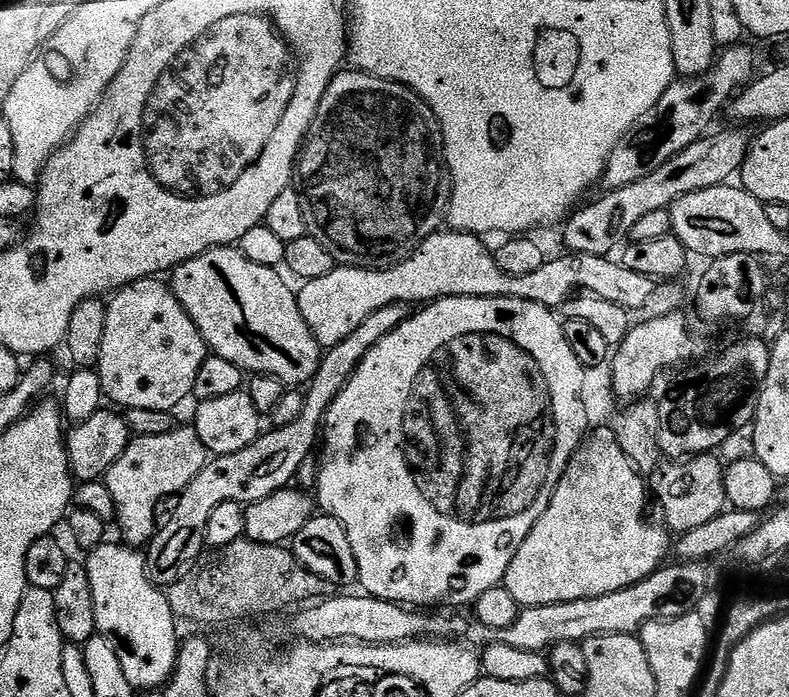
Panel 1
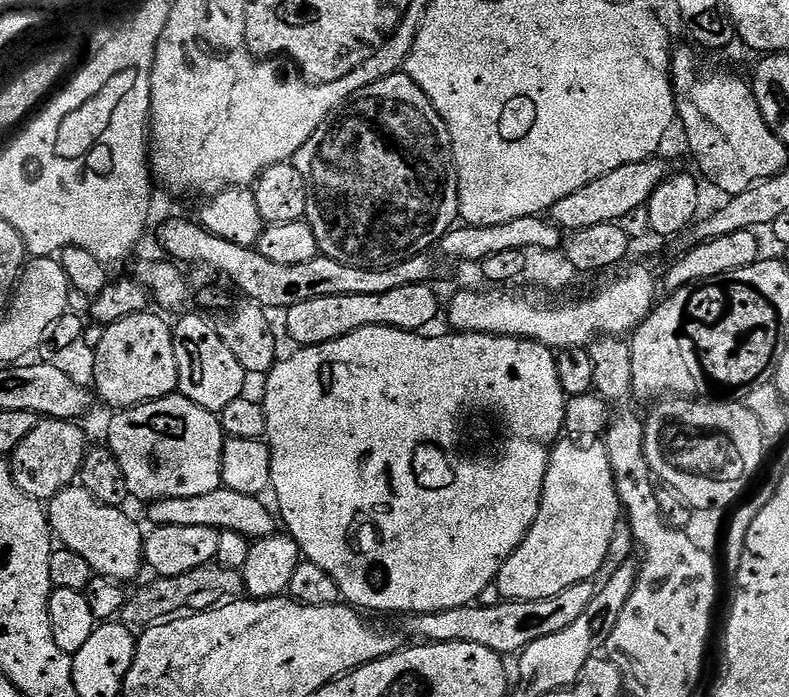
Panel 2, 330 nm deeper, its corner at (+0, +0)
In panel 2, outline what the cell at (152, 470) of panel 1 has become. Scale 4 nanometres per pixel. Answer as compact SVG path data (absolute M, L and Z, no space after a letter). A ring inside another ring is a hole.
M173 394L148 404L137 404L134 408L117 411L110 422L110 434L106 447L118 458L122 474L126 474L129 497L136 496L143 502L166 498L198 498L198 494L210 494L222 485L222 450L226 437L217 413L202 410L185 396Z

